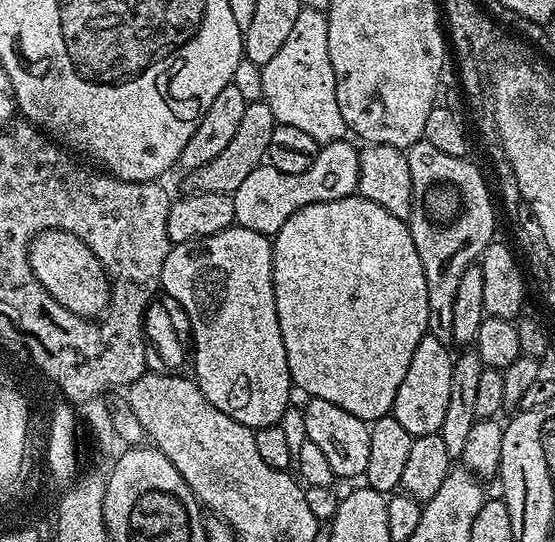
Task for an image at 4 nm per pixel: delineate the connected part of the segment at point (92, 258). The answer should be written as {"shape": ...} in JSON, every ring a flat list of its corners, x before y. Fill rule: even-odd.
{"shape":[[64,227,42,231,28,244,28,258,38,283,42,283,42,287,46,287,49,295,58,299,66,311,96,319,107,310,112,299,108,272,102,267,98,255,94,255,92,248,75,232]]}

